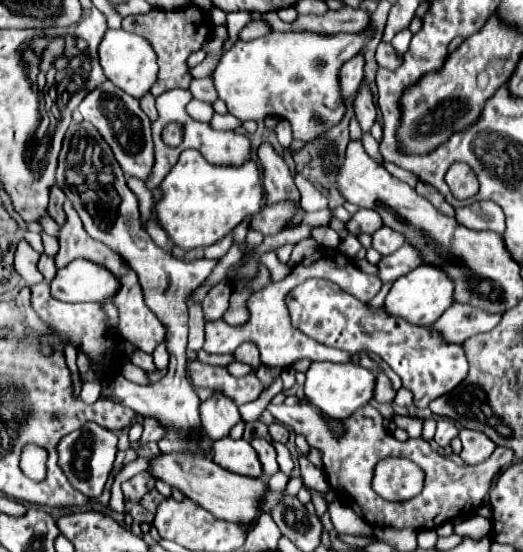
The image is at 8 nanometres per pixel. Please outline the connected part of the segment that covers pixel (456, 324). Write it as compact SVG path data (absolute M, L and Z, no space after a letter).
M453 304L443 312L443 316L431 326L443 340L451 344L463 344L467 338L493 330L501 320L501 314L489 314L485 310L473 308L469 304Z

